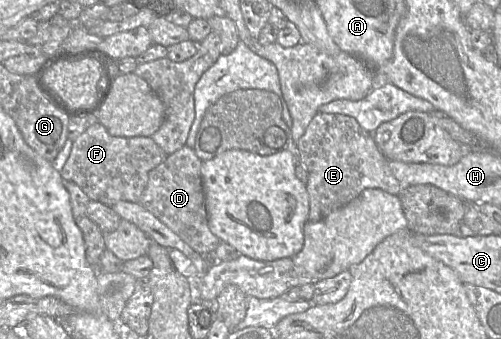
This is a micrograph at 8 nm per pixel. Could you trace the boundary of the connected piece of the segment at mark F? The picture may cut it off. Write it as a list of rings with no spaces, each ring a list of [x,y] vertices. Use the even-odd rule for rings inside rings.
[[[97,122],[73,141],[72,151],[60,174],[64,180],[76,183],[92,201],[110,207],[118,201],[140,203],[149,172],[167,156],[151,137],[112,136]]]

